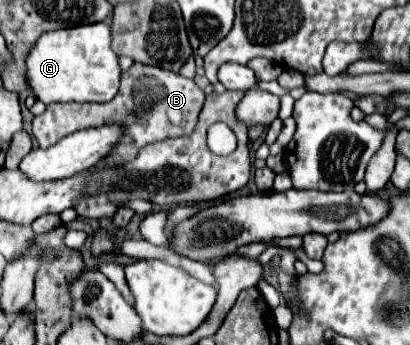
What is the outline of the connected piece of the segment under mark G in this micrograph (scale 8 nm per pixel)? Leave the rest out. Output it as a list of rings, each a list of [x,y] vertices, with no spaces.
[[[108,21],[46,31],[38,37],[26,57],[28,91],[42,103],[106,103],[118,93],[120,67],[118,55],[112,51],[112,31]]]

